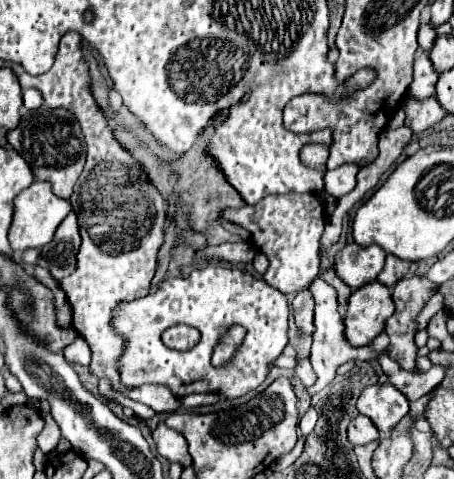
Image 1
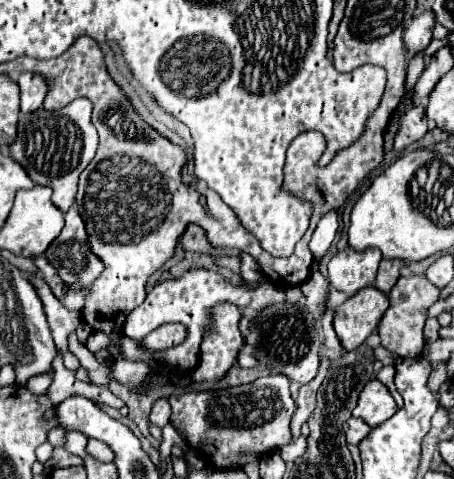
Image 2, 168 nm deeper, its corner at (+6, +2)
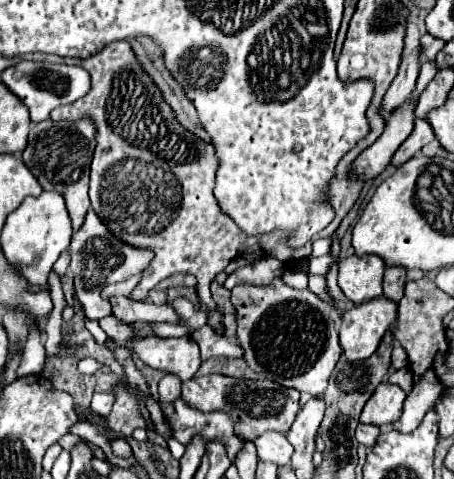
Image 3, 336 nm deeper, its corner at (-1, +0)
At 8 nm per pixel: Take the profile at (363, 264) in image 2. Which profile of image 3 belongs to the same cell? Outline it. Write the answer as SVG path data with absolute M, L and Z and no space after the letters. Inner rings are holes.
M351 255L339 261L339 287L355 305L381 297L385 261L379 255Z

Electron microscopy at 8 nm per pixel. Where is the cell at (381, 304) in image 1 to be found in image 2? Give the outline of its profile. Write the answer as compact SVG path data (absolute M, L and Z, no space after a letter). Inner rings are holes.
M376 287L360 289L344 301L334 313L334 329L346 351L360 347L366 337L378 327L388 309L388 297Z

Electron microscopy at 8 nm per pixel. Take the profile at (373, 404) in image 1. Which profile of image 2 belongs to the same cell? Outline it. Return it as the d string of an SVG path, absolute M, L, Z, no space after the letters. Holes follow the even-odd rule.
M378 379L368 381L368 385L362 389L356 409L352 411L354 417L364 419L370 427L378 427L386 419L390 419L396 413L398 405L394 397L390 395L388 387L380 383Z

